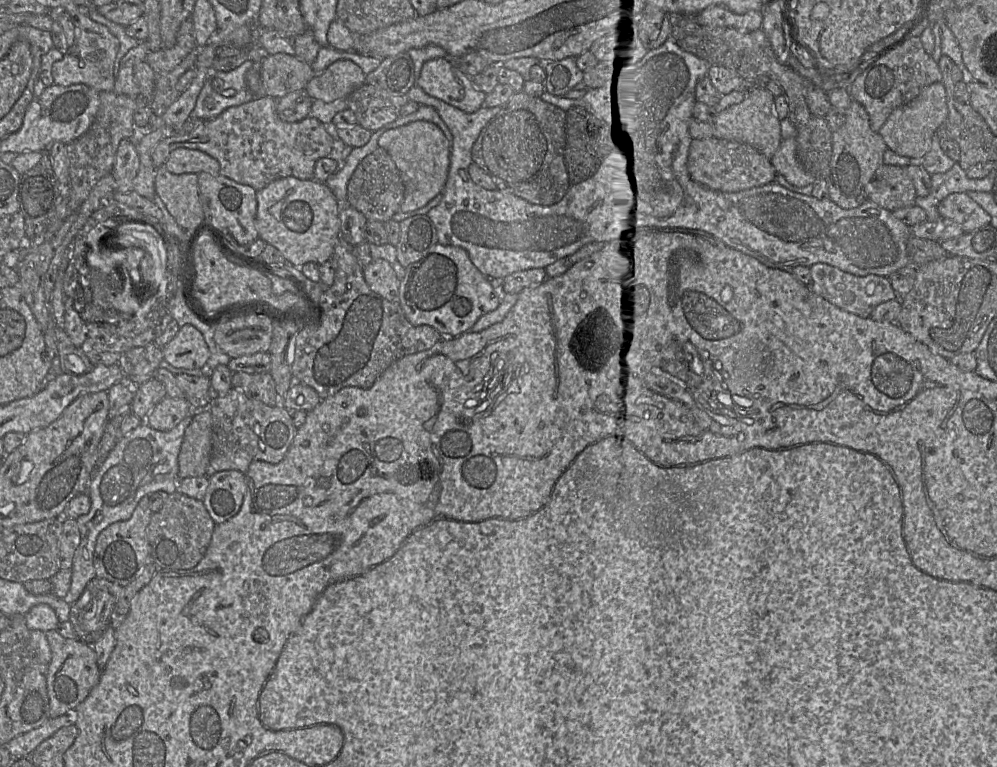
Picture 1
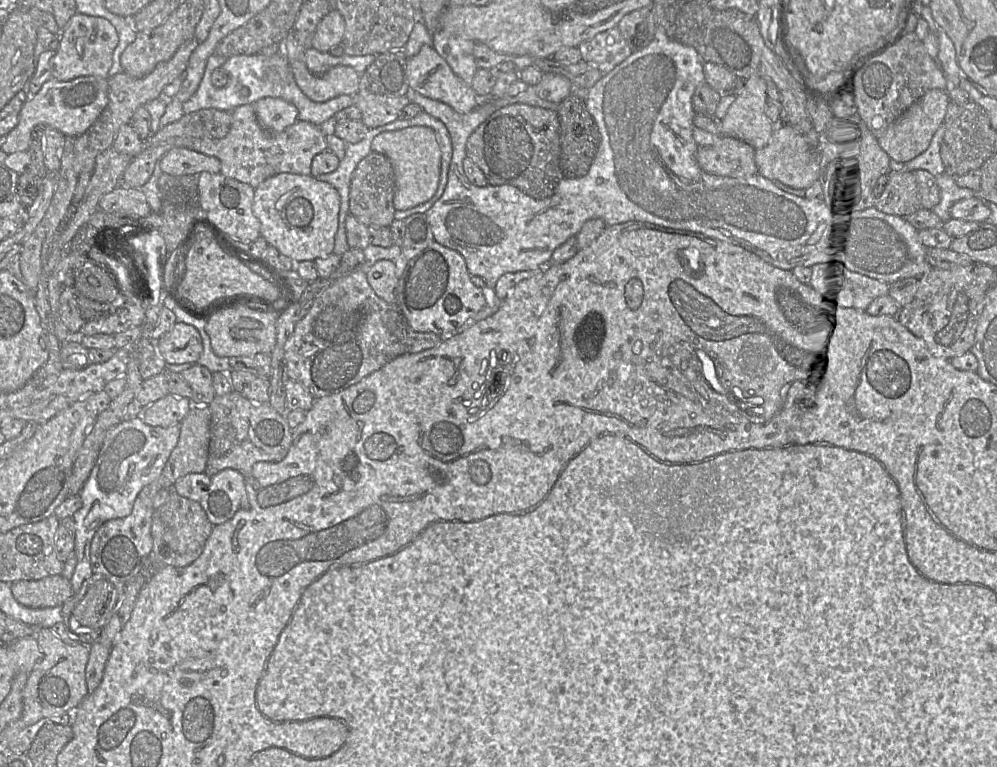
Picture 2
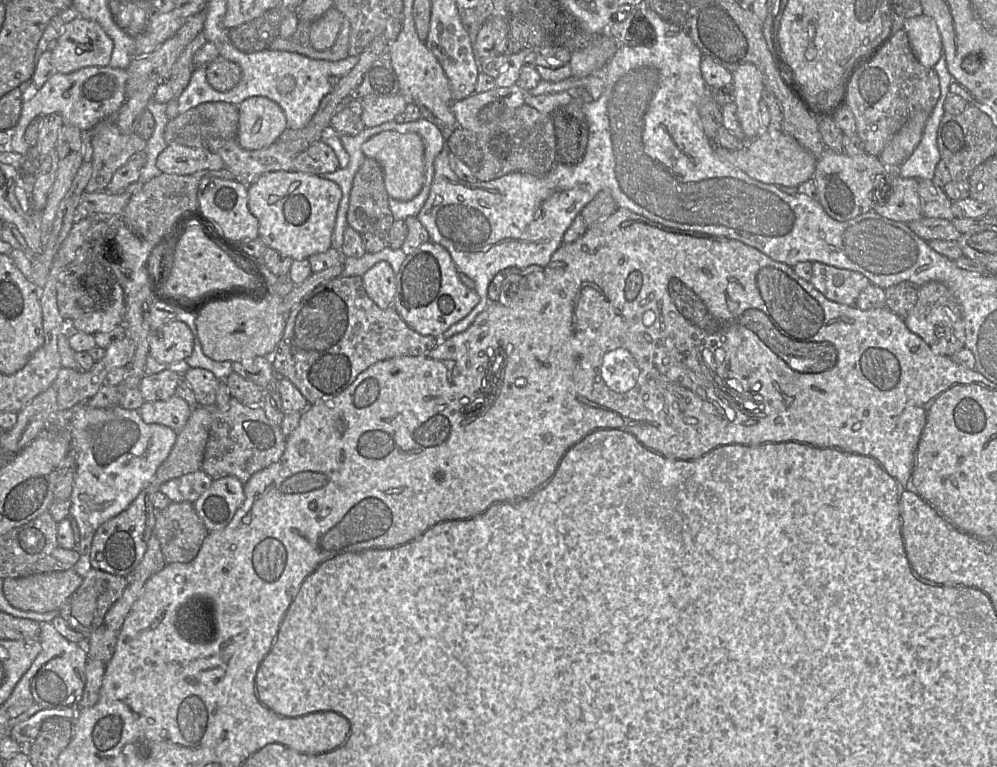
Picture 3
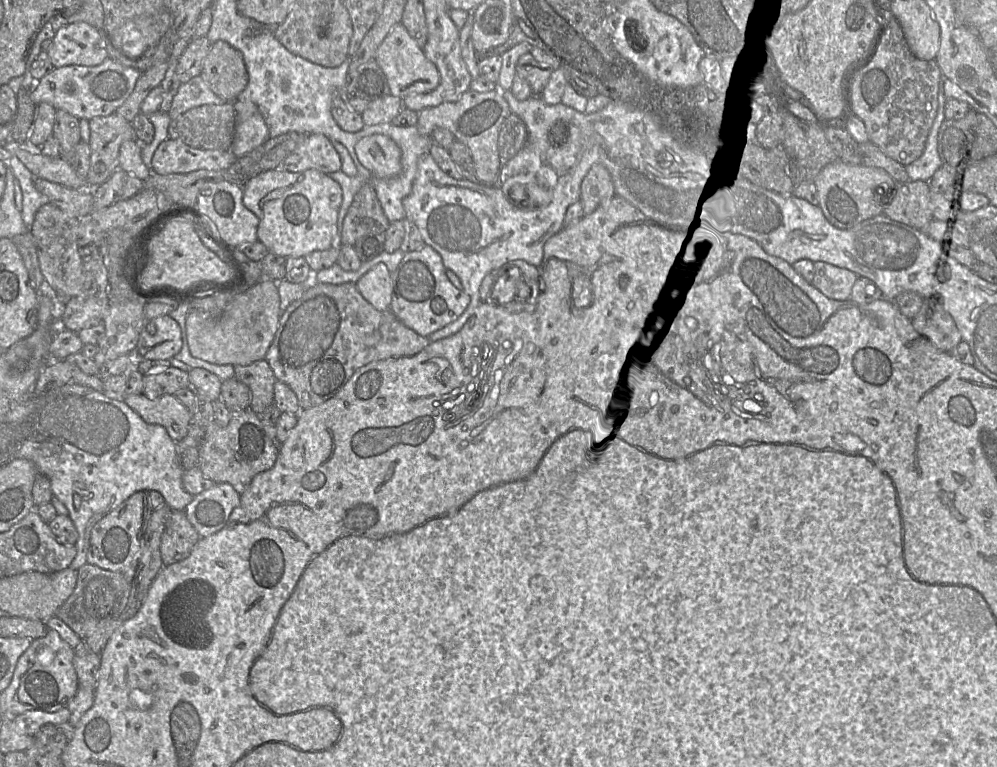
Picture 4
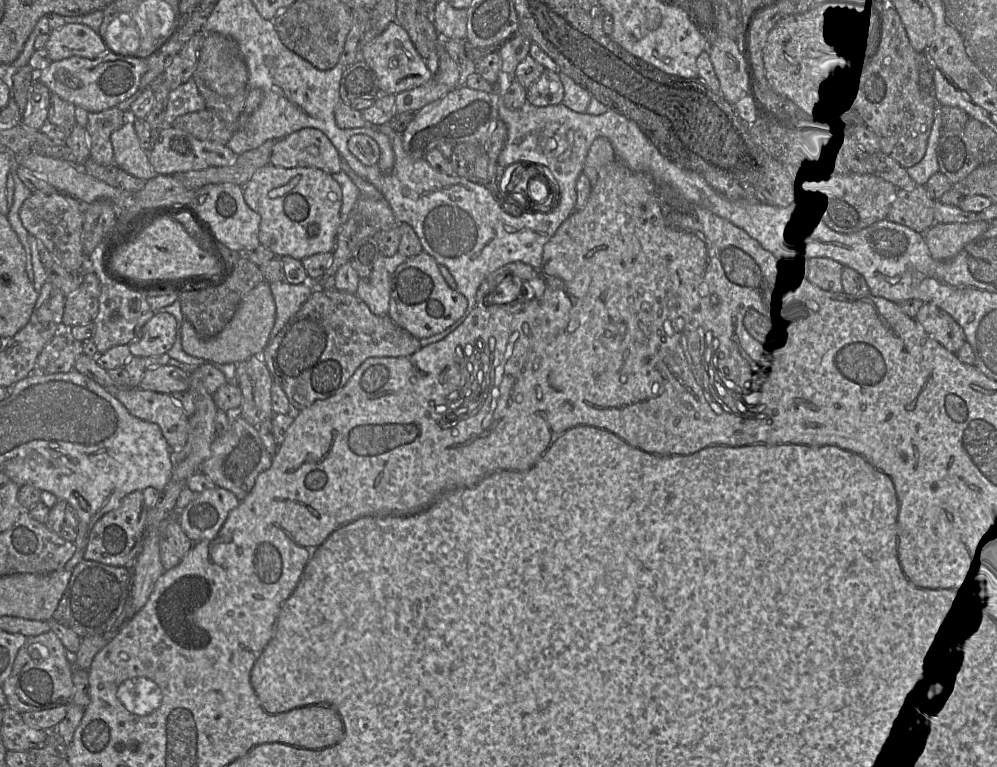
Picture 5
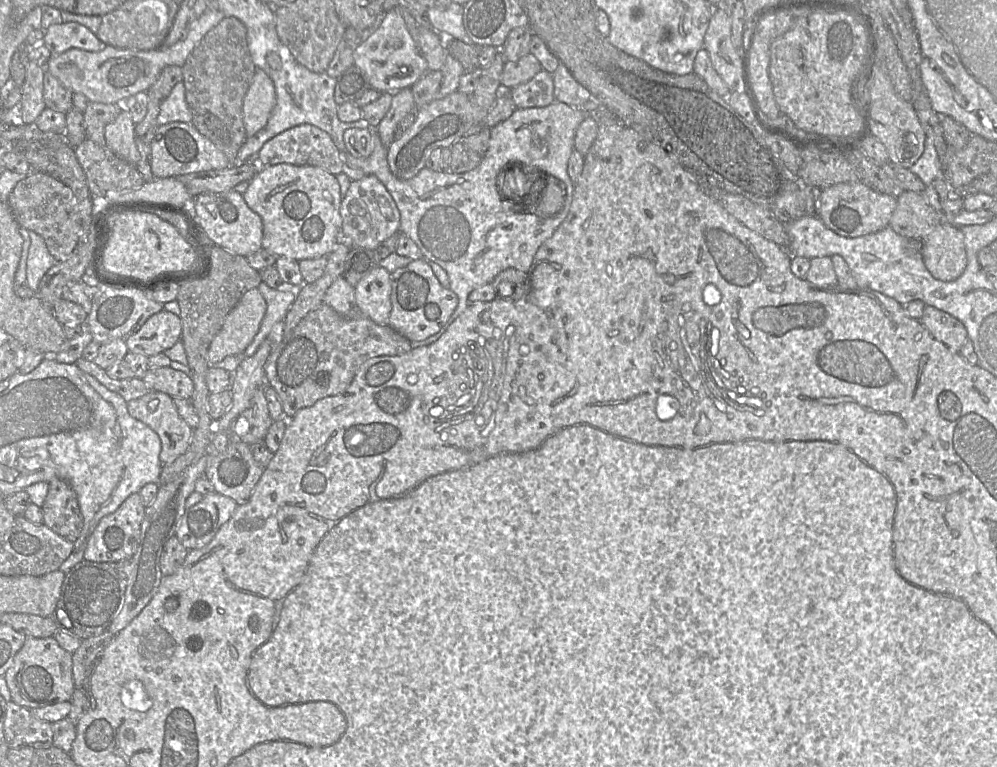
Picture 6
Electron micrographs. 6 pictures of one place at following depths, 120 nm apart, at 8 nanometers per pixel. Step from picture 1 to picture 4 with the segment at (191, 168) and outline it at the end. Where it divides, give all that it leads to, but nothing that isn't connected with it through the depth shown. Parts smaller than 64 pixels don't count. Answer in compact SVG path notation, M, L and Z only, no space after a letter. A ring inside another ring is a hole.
M167 138L152 157L156 174L186 174L197 170L219 171L229 168L236 157L231 150L205 150L188 146L181 140Z

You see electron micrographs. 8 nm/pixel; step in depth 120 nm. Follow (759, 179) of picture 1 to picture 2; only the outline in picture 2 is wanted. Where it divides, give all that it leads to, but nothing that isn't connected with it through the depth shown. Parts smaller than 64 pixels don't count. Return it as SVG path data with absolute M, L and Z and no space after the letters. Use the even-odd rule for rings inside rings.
M720 136L714 145L698 146L695 156L700 168L709 174L746 177L758 174L755 151L738 138Z

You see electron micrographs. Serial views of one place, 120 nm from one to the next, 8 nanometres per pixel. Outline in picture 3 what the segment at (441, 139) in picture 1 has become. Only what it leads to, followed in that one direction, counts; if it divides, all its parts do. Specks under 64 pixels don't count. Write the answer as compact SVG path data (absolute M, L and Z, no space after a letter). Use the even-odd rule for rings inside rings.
M385 131L367 140L362 151L366 158L374 159L382 166L391 198L410 201L421 192L425 182L424 144L418 134Z

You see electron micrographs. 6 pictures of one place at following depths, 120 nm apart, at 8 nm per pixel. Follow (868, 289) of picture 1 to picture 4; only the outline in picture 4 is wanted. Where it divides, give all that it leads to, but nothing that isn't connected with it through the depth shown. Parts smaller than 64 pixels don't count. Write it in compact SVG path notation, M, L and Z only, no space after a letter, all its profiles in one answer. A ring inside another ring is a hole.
M816 261L811 284L826 297L834 300L850 300L852 287L858 275L848 269Z

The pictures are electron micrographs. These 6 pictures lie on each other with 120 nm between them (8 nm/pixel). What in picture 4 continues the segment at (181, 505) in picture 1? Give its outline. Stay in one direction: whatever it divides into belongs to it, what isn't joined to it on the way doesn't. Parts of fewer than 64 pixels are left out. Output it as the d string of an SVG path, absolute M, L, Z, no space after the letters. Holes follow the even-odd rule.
M172 511L163 531L160 554L164 566L180 562L190 554L200 539L184 511Z

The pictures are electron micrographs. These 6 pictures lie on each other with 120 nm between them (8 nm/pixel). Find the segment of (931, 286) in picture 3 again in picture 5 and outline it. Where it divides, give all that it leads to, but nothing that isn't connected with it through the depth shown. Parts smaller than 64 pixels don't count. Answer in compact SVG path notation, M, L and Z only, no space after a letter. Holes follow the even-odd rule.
M923 303L914 319L928 336L951 353L956 354L966 342L961 326L934 304Z

